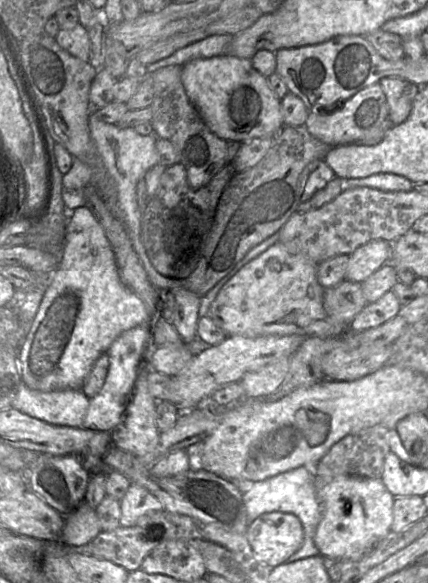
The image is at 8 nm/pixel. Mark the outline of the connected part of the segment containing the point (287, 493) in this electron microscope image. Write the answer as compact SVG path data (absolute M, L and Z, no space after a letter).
M298 467L258 482L231 482L233 482L243 494L243 502L250 523L260 515L270 512L291 513L299 518L304 532L303 543L286 563L320 555L314 543L314 536L323 516L323 507L317 496L316 476L312 467Z

